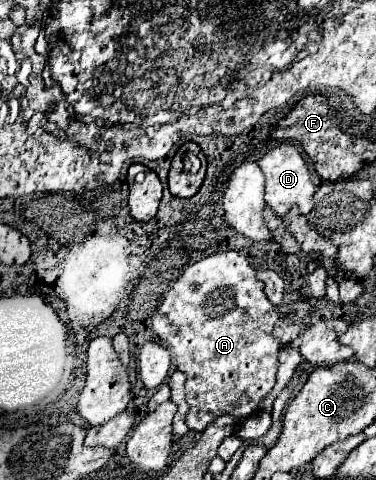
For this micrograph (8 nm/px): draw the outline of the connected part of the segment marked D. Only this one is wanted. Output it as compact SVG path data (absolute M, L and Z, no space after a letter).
M281 143L269 153L265 153L259 161L261 171L267 177L265 185L265 203L279 215L283 217L293 205L299 205L301 215L309 215L315 207L315 193L317 193L317 183L313 183L313 177L309 173L309 167L303 159L303 151L299 145L289 145Z

